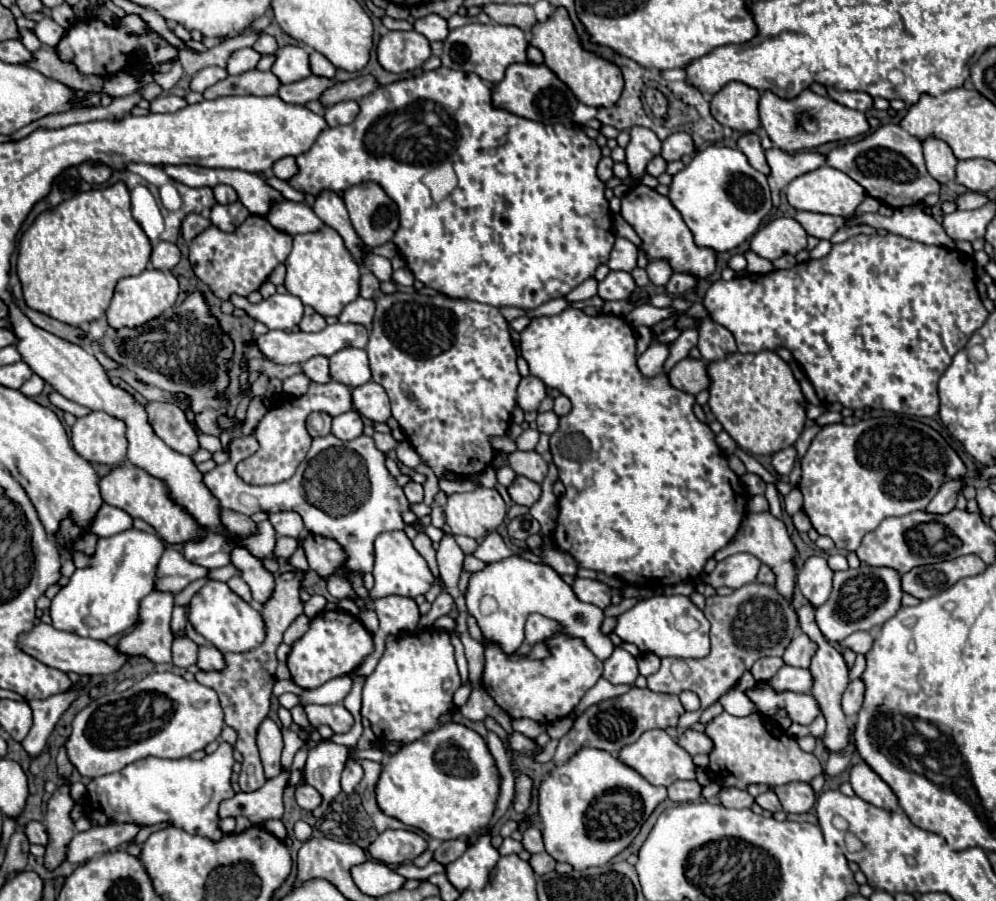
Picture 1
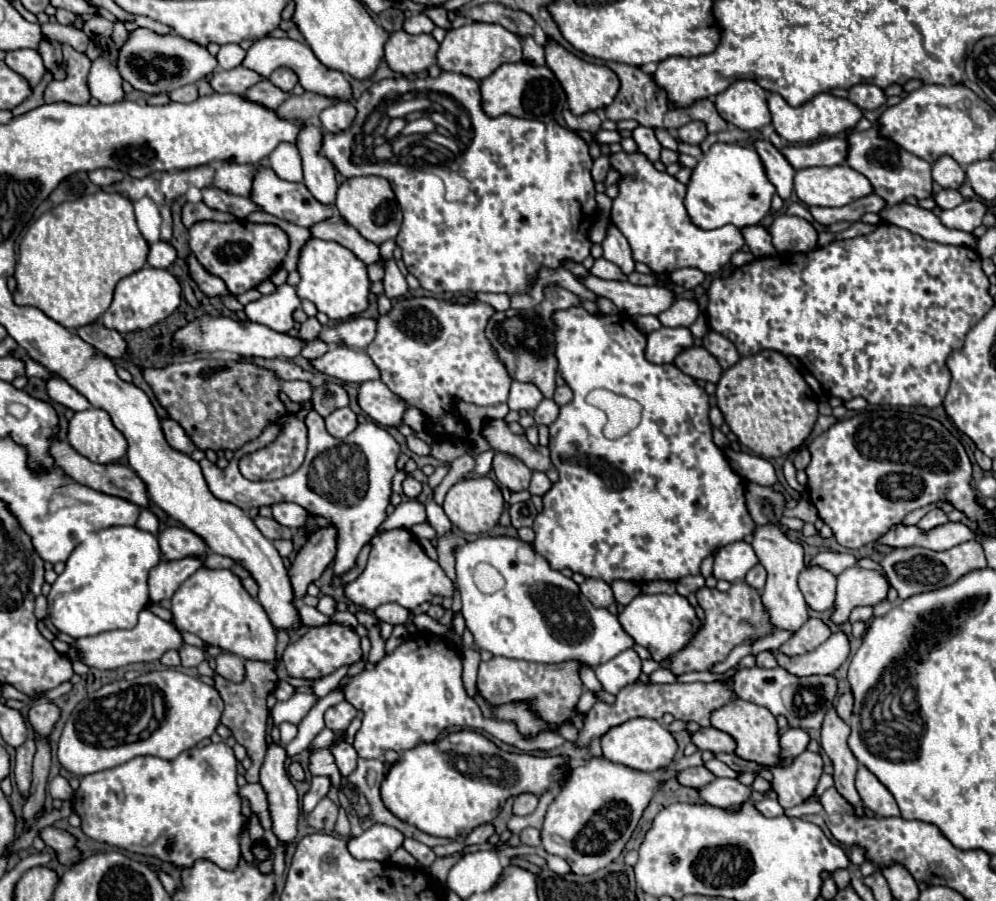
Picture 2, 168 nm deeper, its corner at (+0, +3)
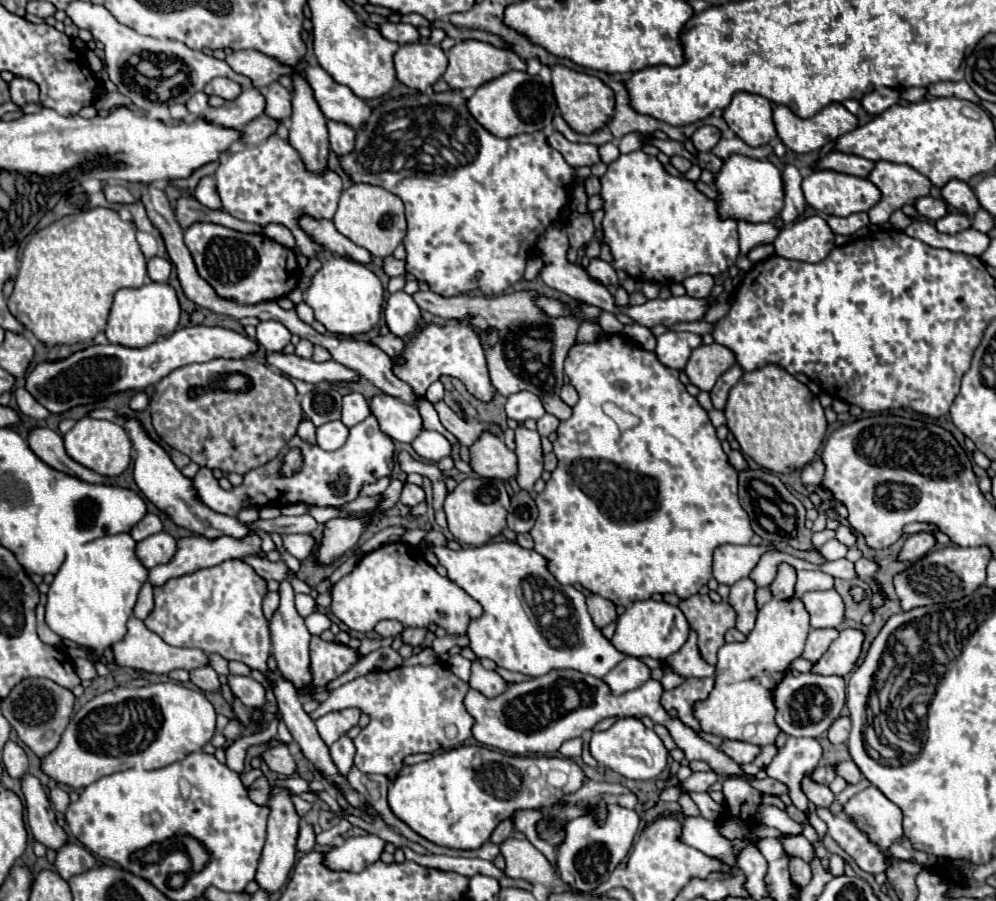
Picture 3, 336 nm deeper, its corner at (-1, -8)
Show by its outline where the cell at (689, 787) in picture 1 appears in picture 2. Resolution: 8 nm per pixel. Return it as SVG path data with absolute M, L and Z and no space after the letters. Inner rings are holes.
M701 765L701 767L689 767L689 769L681 771L677 779L679 779L681 785L697 789L697 787L703 787L703 785L711 783L715 779L715 775L705 765Z

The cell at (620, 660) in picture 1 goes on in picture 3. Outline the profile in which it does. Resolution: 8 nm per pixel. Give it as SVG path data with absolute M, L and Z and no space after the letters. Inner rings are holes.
M624 658L602 680L616 696L642 686L650 678L650 670L638 658Z

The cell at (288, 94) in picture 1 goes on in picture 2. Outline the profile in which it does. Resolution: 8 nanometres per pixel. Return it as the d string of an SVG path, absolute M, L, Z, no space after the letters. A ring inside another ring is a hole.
M263 79L259 83L255 83L253 87L249 87L245 91L245 99L257 105L263 105L265 109L277 109L277 105L281 105L291 93L281 93L281 89L277 89L271 81Z

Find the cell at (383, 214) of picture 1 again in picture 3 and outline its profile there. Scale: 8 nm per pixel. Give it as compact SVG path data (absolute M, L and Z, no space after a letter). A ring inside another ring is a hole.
M352 184L340 196L340 204L334 214L334 226L340 234L350 238L354 244L366 248L372 256L386 258L396 250L396 246L406 236L404 206L396 194L384 190L382 186Z

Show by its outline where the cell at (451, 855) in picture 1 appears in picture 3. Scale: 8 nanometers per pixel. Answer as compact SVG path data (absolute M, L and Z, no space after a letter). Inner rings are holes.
M504 820L504 822L500 822L498 828L492 832L490 842L492 842L492 844L502 844L502 842L510 836L510 832L512 832L512 822L510 822L510 820Z

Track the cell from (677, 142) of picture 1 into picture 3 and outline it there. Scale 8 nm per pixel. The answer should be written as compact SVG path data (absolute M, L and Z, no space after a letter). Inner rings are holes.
M700 126L690 140L698 152L710 152L720 140L720 130L714 126Z

